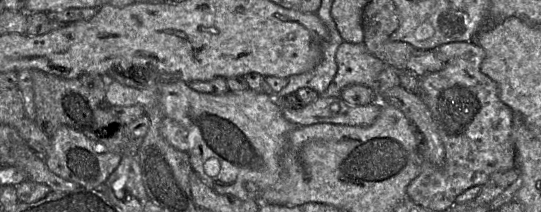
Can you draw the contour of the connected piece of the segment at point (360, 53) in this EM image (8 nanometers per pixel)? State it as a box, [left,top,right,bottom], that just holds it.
[320,42,386,97]

